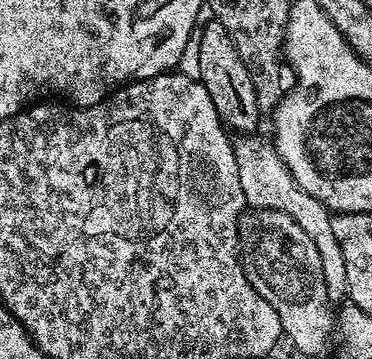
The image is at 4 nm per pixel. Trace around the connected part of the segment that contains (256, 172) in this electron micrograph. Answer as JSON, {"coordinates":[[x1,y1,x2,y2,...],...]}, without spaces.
{"coordinates":[[242,135,233,142,235,162,238,163,239,182,245,204,251,209,280,210,290,215,302,231,305,231,313,240,318,249,319,258,322,259,323,279,329,300,343,300,347,294,346,263,343,262,342,249,338,239,334,236,334,229,330,210,319,203,312,195,297,185,289,169,282,163,275,146,271,142,264,142,256,135]]}

